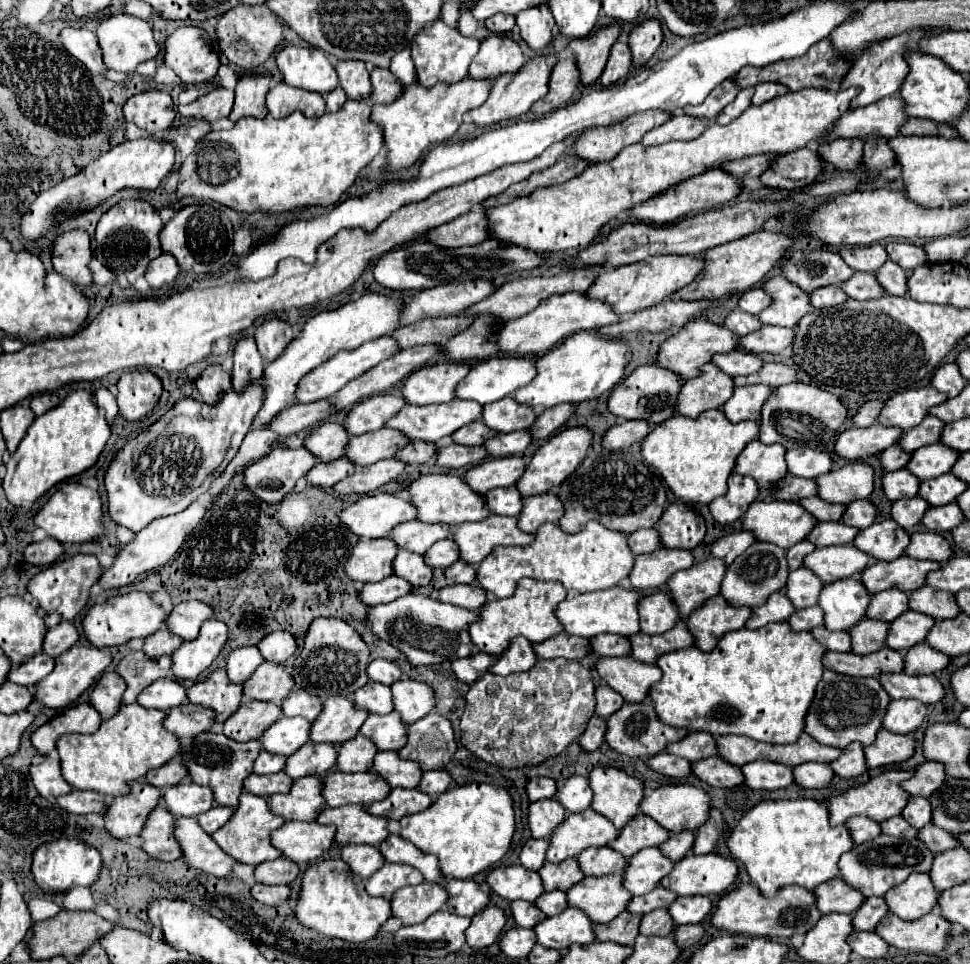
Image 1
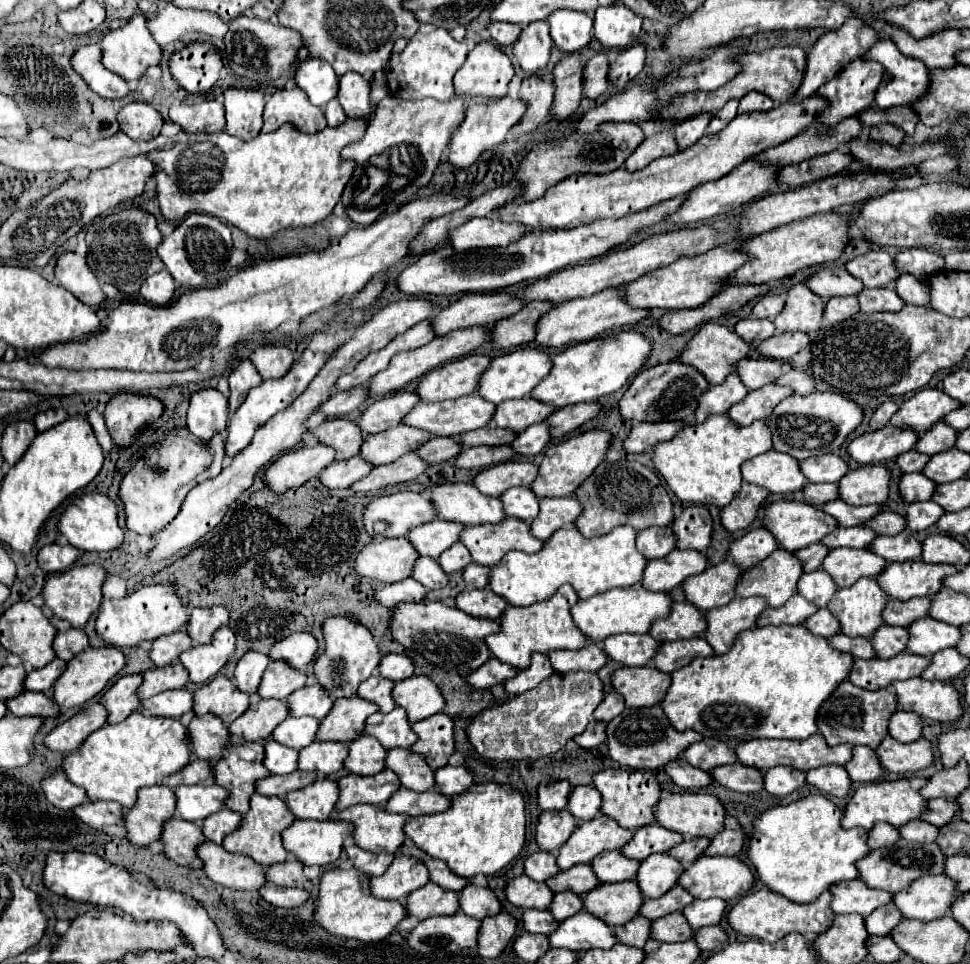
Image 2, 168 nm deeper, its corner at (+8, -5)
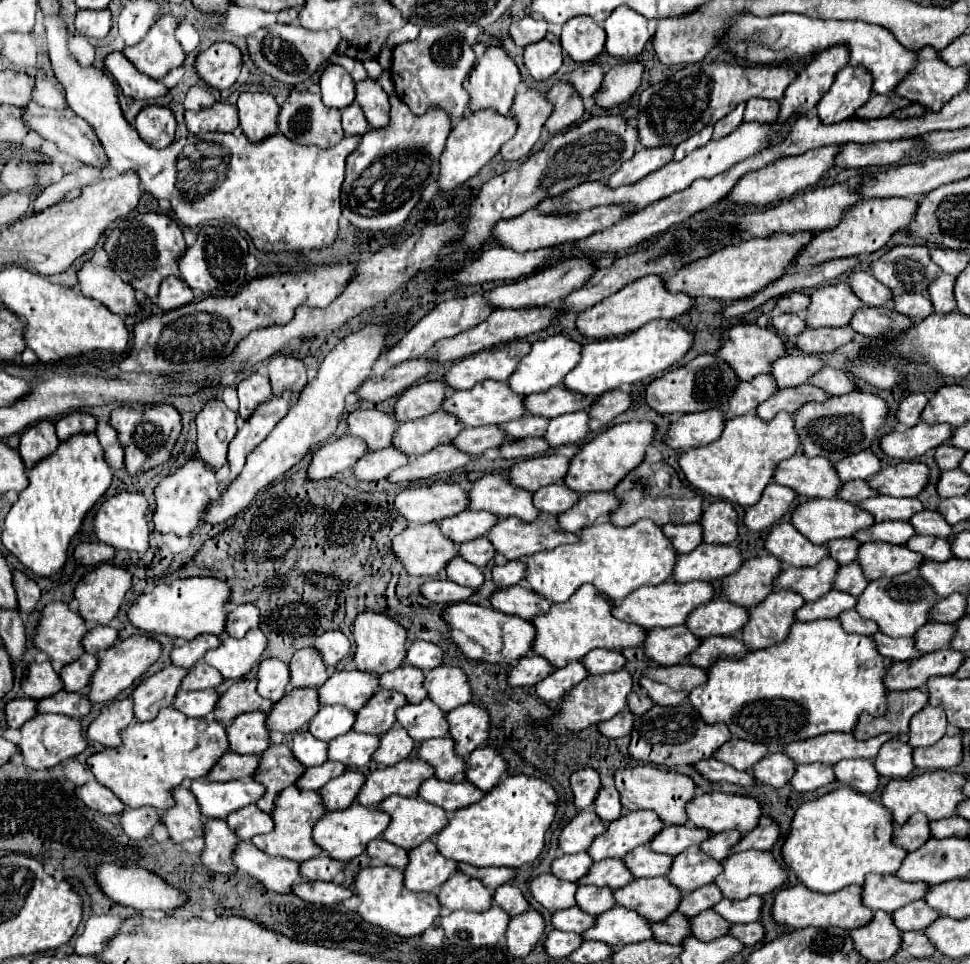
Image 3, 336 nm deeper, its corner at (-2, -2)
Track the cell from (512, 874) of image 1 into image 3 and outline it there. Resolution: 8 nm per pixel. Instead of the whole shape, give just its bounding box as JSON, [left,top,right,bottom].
[528,874,576,912]

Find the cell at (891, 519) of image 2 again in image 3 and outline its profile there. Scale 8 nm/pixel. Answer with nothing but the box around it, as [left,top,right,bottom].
[908,510,952,538]

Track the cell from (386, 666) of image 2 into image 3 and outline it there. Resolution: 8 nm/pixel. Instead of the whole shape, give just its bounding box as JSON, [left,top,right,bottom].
[406,640,442,672]

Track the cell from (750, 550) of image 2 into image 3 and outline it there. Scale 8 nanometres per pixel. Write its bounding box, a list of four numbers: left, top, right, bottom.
[764,522,828,566]

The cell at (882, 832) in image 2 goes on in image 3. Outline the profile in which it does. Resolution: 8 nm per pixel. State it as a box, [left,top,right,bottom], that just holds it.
[892,814,930,852]

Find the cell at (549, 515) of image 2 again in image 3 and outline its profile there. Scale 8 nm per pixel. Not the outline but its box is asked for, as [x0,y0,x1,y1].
[558,492,618,532]

